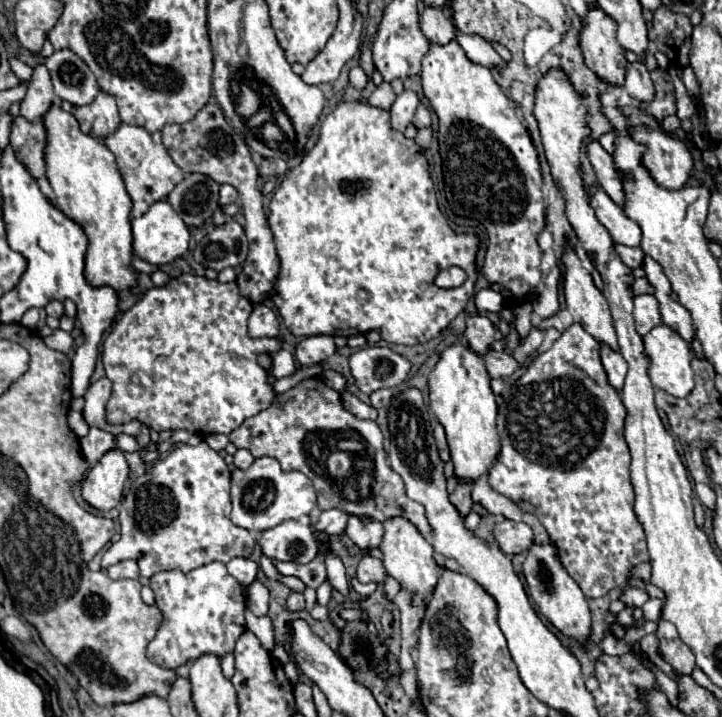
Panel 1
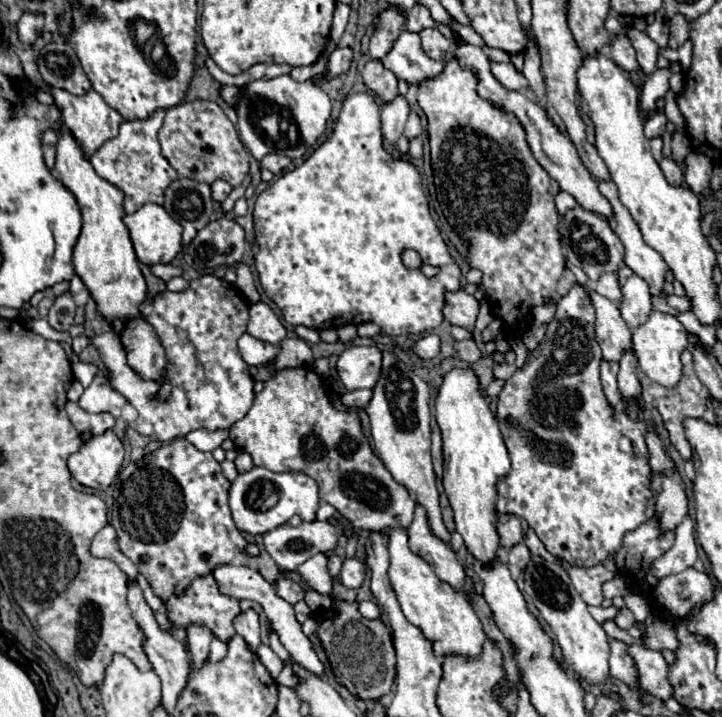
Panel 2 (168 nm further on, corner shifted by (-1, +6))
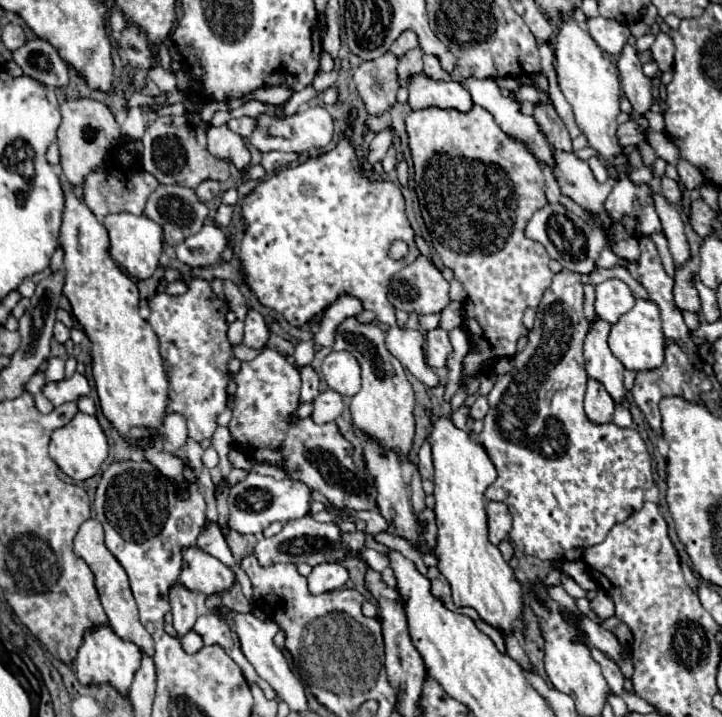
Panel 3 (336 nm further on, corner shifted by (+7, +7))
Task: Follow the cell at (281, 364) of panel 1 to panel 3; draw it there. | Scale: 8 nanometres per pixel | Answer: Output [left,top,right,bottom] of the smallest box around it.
[229,321,243,345]

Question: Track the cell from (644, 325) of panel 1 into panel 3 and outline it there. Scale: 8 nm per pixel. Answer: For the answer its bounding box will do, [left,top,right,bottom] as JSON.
[595,279,635,323]

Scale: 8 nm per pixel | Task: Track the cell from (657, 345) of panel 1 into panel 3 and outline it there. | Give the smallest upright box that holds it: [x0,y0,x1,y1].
[609,299,665,373]

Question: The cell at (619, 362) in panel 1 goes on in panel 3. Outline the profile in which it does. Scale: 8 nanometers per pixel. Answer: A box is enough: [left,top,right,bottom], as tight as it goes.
[585,379,615,423]

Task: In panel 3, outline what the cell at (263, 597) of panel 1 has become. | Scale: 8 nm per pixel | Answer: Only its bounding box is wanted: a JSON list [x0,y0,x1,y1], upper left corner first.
[193,613,275,699]

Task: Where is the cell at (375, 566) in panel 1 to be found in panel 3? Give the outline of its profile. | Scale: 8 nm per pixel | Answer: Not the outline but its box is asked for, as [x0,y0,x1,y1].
[307,563,349,595]

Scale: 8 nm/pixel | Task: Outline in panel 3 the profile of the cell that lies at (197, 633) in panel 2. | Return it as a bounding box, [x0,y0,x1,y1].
[169,585,210,637]

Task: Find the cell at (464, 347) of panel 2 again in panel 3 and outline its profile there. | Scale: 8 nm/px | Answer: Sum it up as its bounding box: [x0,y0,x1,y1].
[425,329,451,367]

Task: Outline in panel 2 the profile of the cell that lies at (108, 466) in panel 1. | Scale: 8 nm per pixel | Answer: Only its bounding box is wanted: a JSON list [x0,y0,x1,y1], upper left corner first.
[67,430,125,490]

